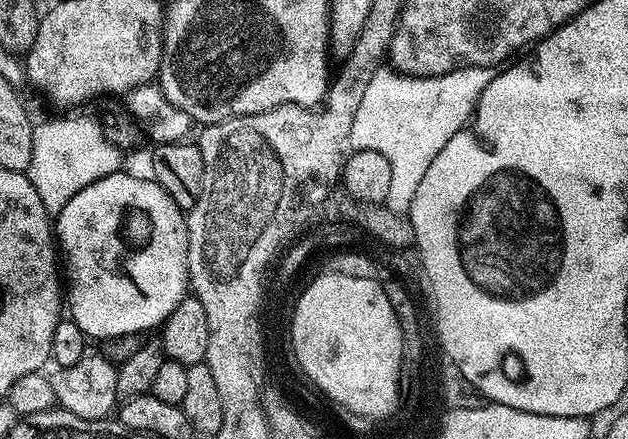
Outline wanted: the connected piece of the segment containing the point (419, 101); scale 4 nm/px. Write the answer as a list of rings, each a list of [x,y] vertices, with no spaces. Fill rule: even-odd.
[[[387,66],[373,74],[365,95],[361,97],[361,106],[357,106],[357,115],[353,118],[350,147],[355,150],[377,150],[377,154],[389,162],[393,179],[389,181],[386,208],[394,212],[410,213],[413,198],[417,198],[417,186],[421,186],[421,178],[425,178],[425,170],[429,170],[433,158],[445,150],[449,138],[453,138],[453,134],[471,123],[481,94],[485,86],[493,82],[495,74],[496,69],[489,67],[458,68],[440,76],[405,76]]]

